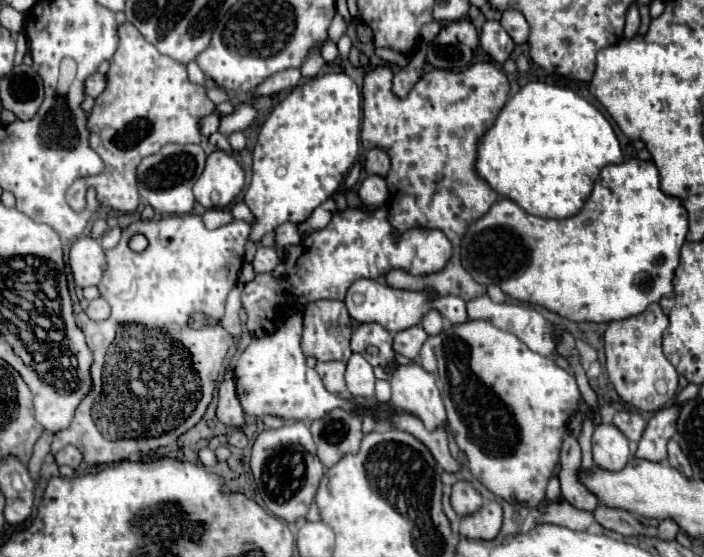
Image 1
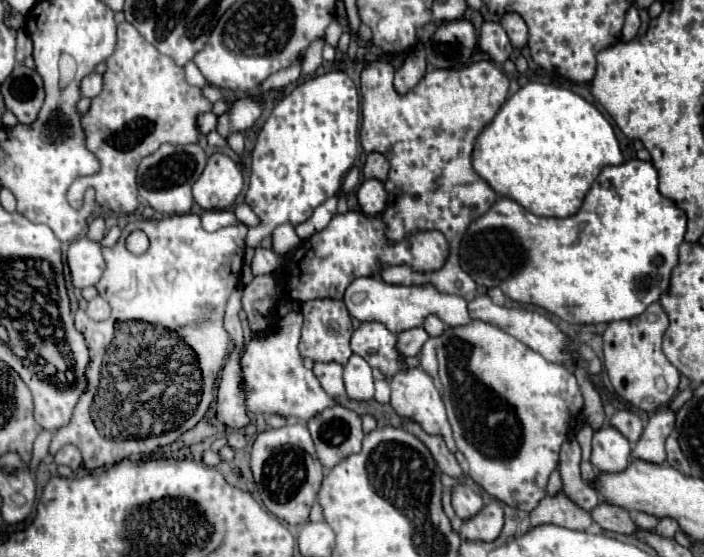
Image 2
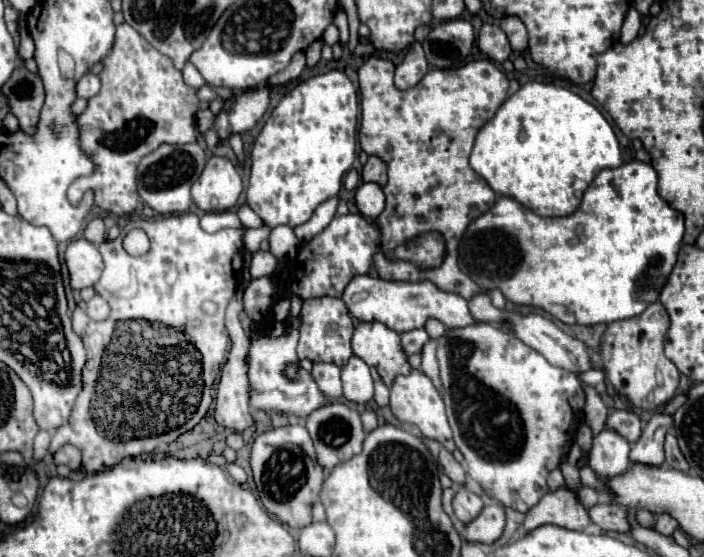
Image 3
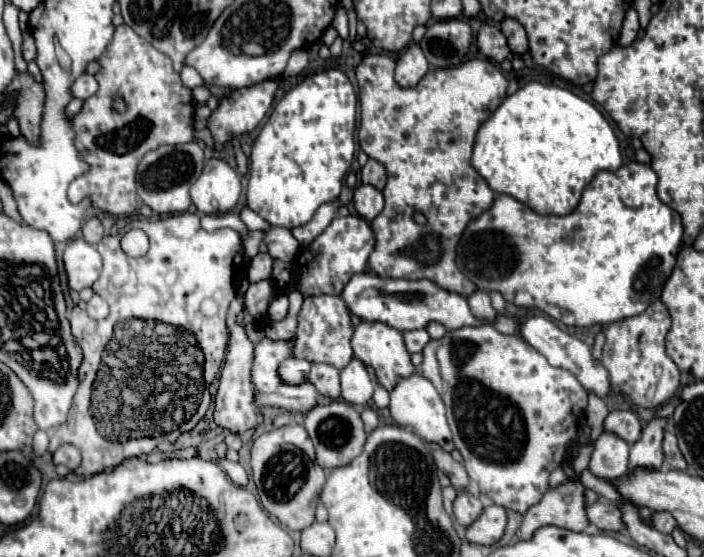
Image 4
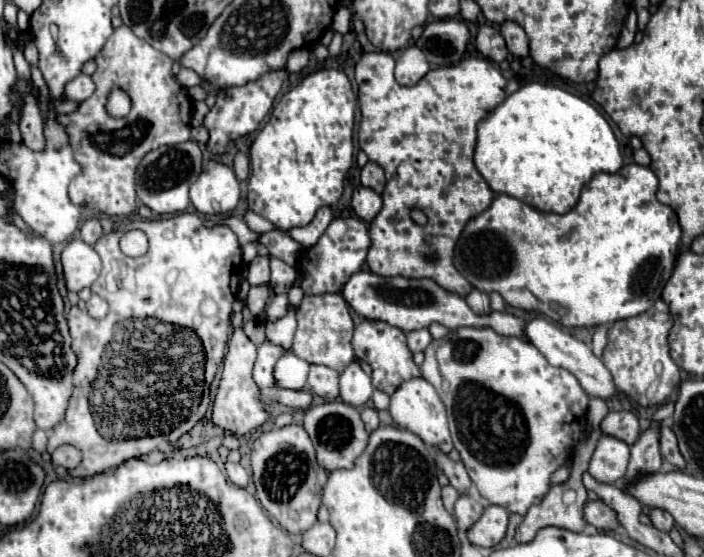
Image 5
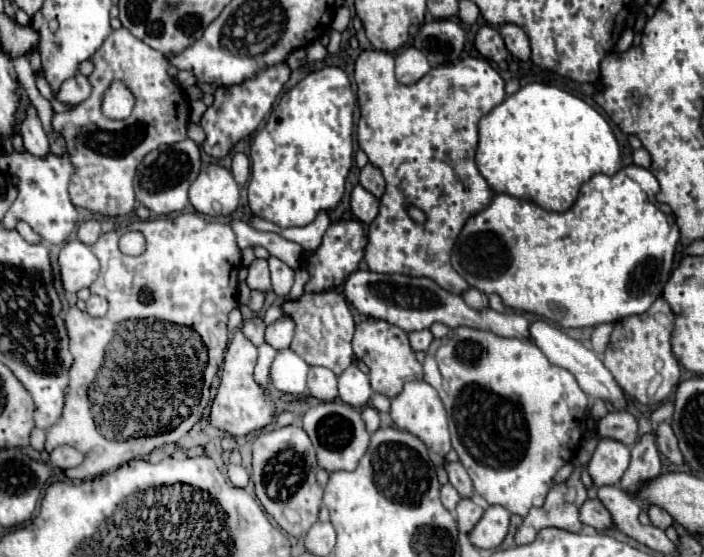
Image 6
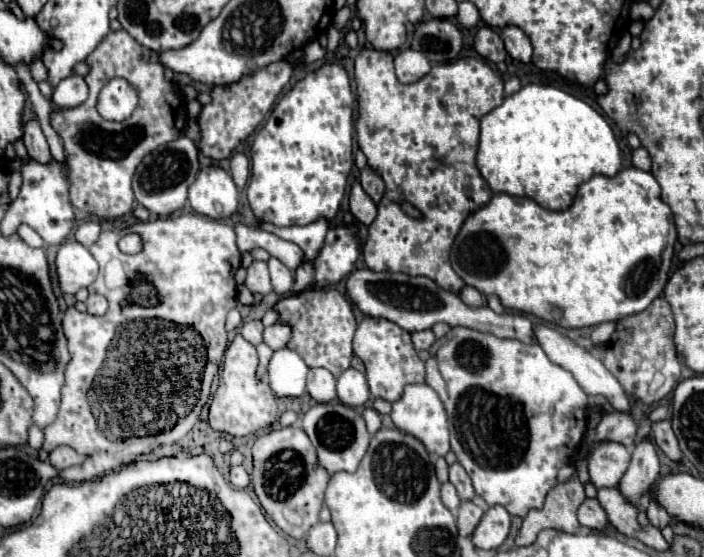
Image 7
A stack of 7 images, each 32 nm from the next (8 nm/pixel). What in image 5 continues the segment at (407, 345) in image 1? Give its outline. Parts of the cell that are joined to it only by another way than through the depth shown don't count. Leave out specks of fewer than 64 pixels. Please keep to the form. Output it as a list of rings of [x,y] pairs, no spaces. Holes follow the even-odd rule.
[[[422,328],[422,330],[414,330],[414,332],[406,332],[406,340],[408,340],[410,352],[422,352],[432,342],[432,336],[426,328]]]

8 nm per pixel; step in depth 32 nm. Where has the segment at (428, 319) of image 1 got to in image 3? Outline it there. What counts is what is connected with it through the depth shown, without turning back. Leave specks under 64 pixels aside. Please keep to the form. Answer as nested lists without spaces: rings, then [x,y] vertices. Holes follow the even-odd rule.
[[[432,318],[432,320],[428,320],[428,324],[424,324],[424,330],[430,334],[430,338],[440,338],[446,332],[446,326],[440,324],[440,320]]]

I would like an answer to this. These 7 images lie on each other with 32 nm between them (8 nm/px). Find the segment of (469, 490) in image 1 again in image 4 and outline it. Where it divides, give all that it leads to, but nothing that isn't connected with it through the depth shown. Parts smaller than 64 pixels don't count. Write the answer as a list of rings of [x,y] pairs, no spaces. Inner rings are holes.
[[[458,490],[458,496],[454,500],[456,520],[466,528],[480,516],[480,512],[482,512],[482,502],[476,496],[472,496],[468,490],[464,490],[464,492]]]

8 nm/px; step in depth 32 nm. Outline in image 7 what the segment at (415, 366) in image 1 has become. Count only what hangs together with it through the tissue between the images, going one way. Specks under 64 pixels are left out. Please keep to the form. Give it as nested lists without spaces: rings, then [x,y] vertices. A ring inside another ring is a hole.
[[[406,384],[402,398],[392,402],[390,416],[392,416],[392,422],[396,424],[398,430],[416,436],[420,442],[424,442],[424,446],[430,454],[444,456],[450,450],[446,410],[444,410],[444,404],[438,398],[436,390],[432,390],[428,384]]]

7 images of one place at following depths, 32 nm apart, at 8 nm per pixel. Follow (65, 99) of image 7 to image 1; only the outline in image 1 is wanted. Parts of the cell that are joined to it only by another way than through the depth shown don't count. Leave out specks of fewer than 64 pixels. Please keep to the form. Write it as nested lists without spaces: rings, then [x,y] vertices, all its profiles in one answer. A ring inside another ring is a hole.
[[[94,74],[86,80],[86,94],[88,96],[100,96],[100,92],[104,92],[106,88],[106,76],[104,74]]]

